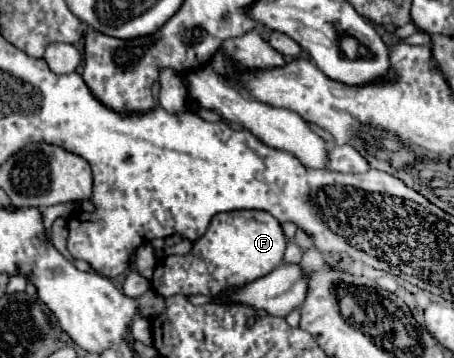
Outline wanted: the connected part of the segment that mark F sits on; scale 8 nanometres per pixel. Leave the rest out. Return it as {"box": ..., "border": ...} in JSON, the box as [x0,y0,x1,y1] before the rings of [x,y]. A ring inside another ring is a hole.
{"box":[152,210,286,298],"border":[[[232,210],[216,214],[210,222],[208,232],[192,244],[192,250],[184,256],[166,256],[156,268],[152,276],[152,288],[156,294],[168,298],[174,294],[204,294],[204,296],[218,296],[220,292],[248,284],[256,278],[266,276],[274,268],[278,268],[284,260],[286,250],[286,236],[282,232],[280,222],[264,210]]]}

